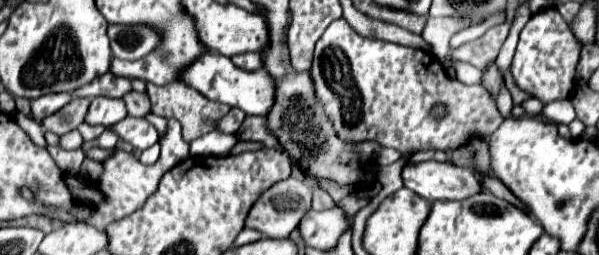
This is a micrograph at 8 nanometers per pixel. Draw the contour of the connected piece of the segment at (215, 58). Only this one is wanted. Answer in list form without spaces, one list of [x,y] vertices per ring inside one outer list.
[[[206,53],[200,59],[196,59],[186,71],[180,75],[190,87],[200,91],[204,97],[226,103],[230,107],[240,107],[246,115],[268,115],[272,109],[272,103],[276,101],[276,81],[268,75],[268,71],[258,69],[258,71],[242,71],[238,69],[228,57],[220,53]]]

